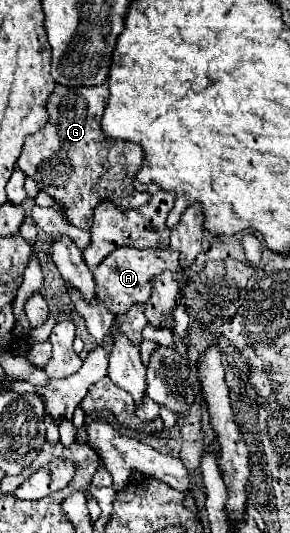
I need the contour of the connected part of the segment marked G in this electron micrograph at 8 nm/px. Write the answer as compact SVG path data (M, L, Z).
M56 85L46 125L26 139L18 159L24 175L32 177L42 191L60 201L70 223L78 229L92 227L92 211L106 197L112 197L122 209L144 205L150 199L150 193L138 193L132 185L134 175L142 167L142 147L130 141L110 141L102 133L100 119L108 97L108 85L78 89Z

